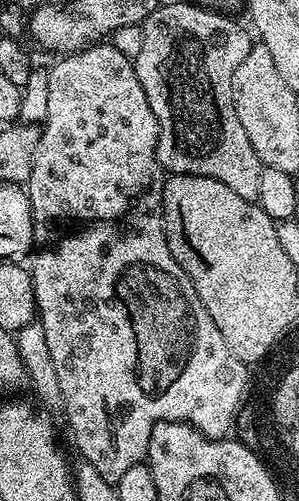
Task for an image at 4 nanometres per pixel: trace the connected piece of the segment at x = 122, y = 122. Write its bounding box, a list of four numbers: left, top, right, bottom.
[27,40,249,484]

